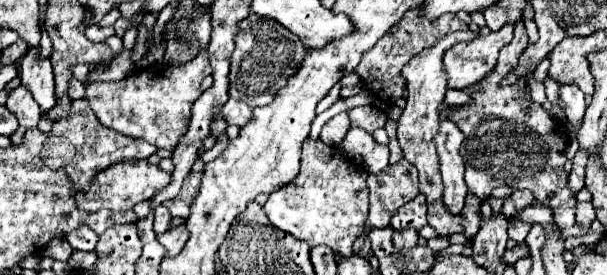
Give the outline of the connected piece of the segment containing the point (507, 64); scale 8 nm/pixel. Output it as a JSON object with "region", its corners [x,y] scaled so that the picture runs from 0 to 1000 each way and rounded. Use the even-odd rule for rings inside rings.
{"region":[[[850,76],[847,142],[824,185],[820,229],[811,265],[801,273],[797,295],[768,324],[774,345],[774,375],[758,382],[738,411],[738,433],[755,455],[764,484],[764,520],[758,535],[758,564],[768,607],[768,665],[771,687],[791,724],[801,731],[817,680],[843,680],[843,687],[870,687],[880,724],[893,745],[913,760],[913,796],[926,833],[946,818],[949,775],[949,716],[936,687],[936,629],[926,615],[932,571],[929,542],[936,520],[936,476],[926,440],[906,425],[893,382],[883,382],[870,331],[867,295],[850,295],[847,309],[827,309],[824,287],[837,280],[840,258],[853,236],[857,193],[870,171],[870,127],[863,76]],[[906,556],[913,556],[909,585],[919,578],[913,607],[906,593]]]}

